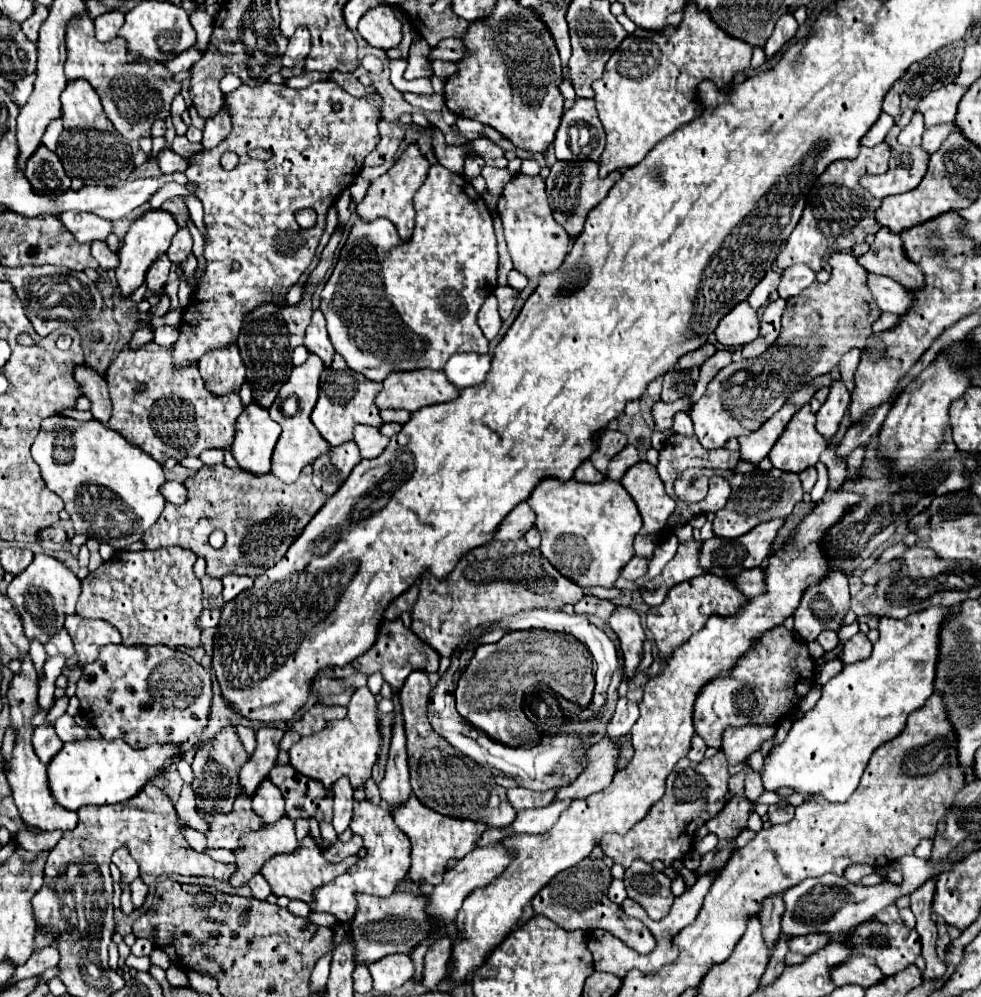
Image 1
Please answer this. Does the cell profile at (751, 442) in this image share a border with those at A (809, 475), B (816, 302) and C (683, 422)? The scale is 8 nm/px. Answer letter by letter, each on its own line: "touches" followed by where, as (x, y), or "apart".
A: apart
B: touches (765, 422)
C: apart

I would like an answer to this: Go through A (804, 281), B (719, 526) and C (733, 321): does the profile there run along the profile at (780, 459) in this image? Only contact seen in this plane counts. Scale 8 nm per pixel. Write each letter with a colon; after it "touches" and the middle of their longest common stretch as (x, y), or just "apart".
A: apart
B: touches (785, 470)
C: apart

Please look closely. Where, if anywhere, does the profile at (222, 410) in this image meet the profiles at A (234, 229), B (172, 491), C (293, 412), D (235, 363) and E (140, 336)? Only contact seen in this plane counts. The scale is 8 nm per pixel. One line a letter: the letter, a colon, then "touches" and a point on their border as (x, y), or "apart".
A: touches (174, 365)
B: apart
C: apart
D: touches (208, 389)
E: touches (140, 347)

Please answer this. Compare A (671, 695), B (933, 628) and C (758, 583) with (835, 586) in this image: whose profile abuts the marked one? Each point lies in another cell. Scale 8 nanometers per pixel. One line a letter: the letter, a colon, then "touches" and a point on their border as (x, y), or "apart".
A: touches (809, 588)
B: apart
C: apart

